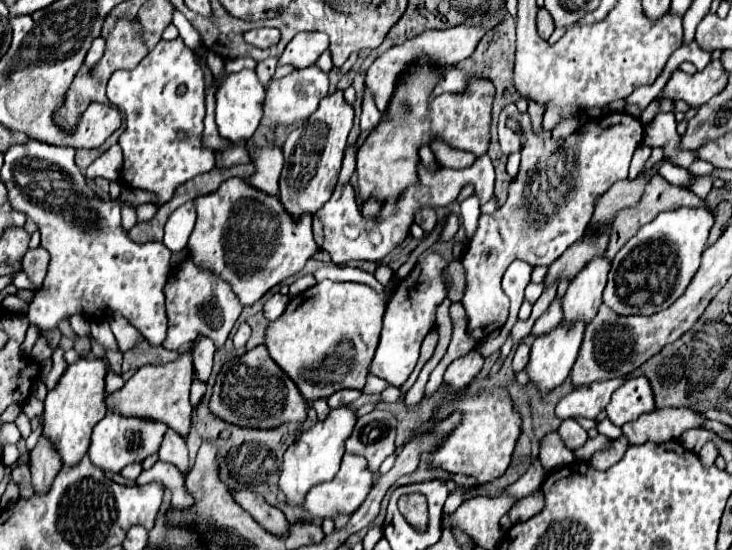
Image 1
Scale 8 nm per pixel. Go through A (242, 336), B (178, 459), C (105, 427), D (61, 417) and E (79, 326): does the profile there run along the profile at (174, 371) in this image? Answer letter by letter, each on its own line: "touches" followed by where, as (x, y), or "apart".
A: apart
B: touches (177, 432)
C: touches (138, 417)
D: touches (104, 402)
E: apart

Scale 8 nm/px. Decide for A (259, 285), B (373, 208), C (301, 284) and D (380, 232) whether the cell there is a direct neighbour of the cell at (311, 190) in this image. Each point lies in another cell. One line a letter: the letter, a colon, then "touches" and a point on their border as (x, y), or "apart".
A: touches (288, 209)
B: apart
C: apart
D: touches (328, 200)

